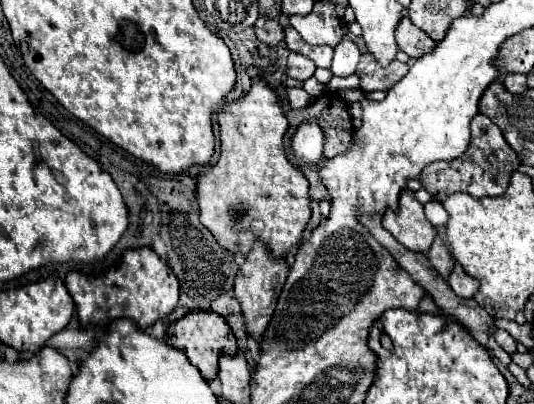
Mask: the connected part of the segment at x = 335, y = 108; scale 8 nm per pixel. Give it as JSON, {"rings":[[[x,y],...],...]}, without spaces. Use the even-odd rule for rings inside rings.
{"rings":[[[326,91],[320,97],[316,97],[312,105],[286,113],[286,119],[290,123],[288,135],[294,131],[294,127],[298,127],[298,123],[302,119],[318,121],[326,135],[326,143],[324,143],[326,157],[346,153],[352,145],[354,125],[352,125],[352,117],[350,117],[350,107],[348,107],[346,99],[342,95],[338,95],[336,91]]]}

